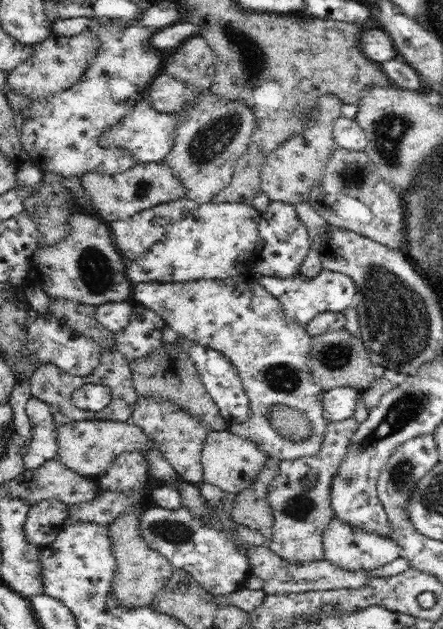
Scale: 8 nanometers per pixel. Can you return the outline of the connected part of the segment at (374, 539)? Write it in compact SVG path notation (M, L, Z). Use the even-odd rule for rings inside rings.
M334 516L323 533L324 559L338 565L345 571L357 571L357 569L372 570L391 563L402 555L400 545L392 538L383 537L380 534L361 532L361 529L353 529L345 525L339 518Z

